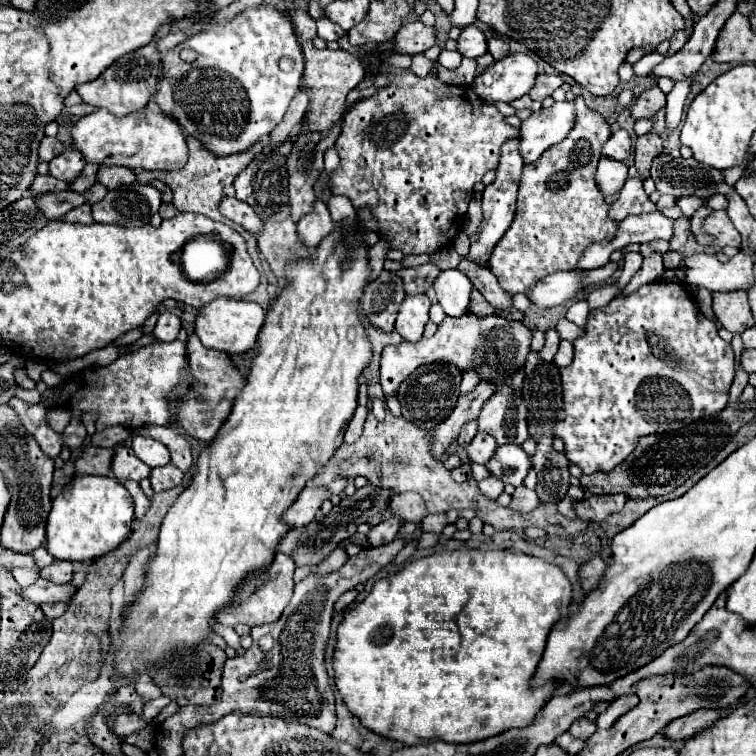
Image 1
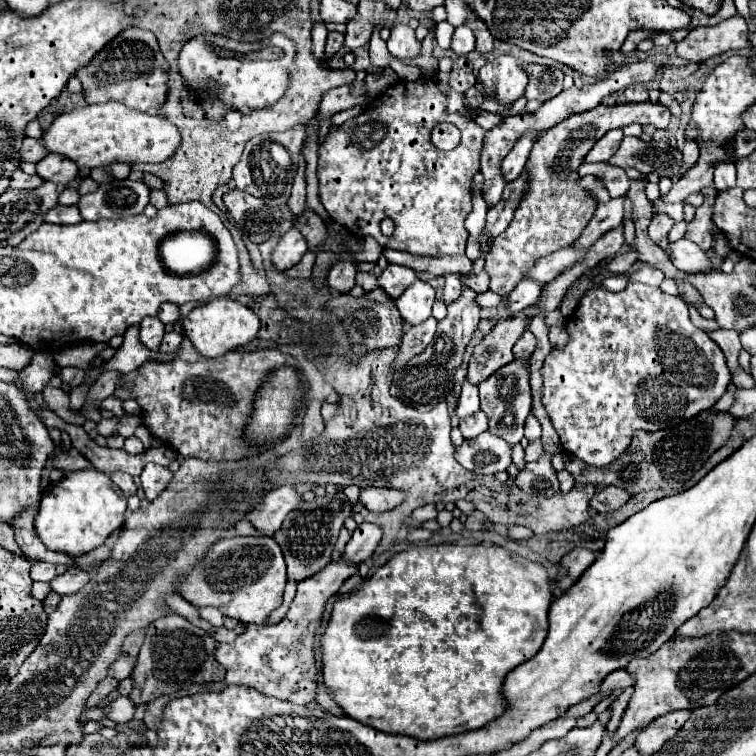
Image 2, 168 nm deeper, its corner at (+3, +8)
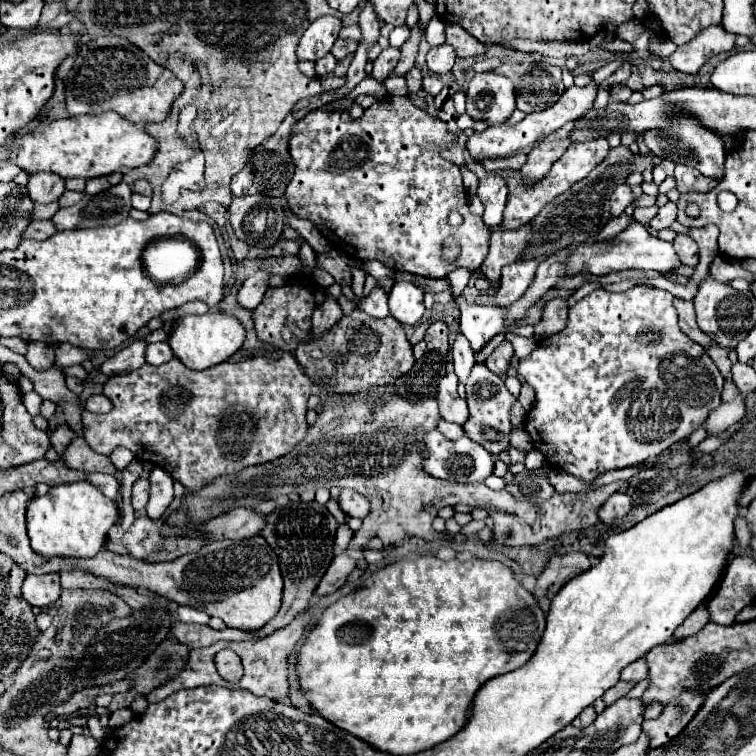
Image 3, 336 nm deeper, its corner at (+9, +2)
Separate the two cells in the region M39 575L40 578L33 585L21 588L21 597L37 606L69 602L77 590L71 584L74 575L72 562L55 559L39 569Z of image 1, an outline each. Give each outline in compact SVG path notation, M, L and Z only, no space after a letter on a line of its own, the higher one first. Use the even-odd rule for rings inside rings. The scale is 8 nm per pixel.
M55 559L52 563L39 569L39 575L42 579L48 580L52 584L71 584L71 579L73 578L72 575L74 575L74 568L72 562Z
M38 578L33 585L21 588L21 597L24 600L35 603L37 606L42 604L52 604L58 602L69 602L77 588L72 584L57 585L48 580Z

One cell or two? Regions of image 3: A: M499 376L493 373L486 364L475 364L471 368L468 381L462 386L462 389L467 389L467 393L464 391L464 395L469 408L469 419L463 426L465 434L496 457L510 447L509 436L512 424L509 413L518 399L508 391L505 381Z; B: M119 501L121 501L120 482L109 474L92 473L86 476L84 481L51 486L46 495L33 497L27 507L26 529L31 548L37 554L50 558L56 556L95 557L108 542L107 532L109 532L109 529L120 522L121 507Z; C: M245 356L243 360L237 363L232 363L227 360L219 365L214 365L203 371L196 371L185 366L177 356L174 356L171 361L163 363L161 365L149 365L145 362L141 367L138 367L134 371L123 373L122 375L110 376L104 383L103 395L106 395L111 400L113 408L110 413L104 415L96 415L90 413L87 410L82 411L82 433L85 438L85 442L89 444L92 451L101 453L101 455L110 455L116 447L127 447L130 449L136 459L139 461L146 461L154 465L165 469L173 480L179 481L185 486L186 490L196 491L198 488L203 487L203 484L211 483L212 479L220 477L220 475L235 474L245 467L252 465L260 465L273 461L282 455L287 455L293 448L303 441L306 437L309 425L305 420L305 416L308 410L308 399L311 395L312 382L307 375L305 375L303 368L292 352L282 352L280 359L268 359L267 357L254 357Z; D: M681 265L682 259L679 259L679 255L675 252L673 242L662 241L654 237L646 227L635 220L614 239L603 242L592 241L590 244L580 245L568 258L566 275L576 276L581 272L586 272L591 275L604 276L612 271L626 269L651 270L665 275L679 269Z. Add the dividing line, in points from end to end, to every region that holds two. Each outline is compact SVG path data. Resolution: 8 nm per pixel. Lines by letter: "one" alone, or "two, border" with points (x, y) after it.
A: one
B: two, border (86, 480), (94, 484), (107, 497), (118, 502)
C: one
D: one

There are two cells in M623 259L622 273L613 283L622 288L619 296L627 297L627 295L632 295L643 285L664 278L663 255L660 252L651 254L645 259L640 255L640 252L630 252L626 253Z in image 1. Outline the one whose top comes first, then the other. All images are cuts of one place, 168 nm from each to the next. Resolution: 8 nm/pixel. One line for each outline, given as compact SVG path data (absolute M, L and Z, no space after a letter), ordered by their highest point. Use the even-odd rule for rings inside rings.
M640 252L626 253L624 259L624 267L622 267L622 273L619 275L618 279L615 279L614 285L623 288L626 286L630 278L633 277L638 269L642 266L643 257L640 255Z
M660 252L651 254L649 257L643 259L642 266L630 278L629 283L622 288L619 296L627 297L627 295L632 295L632 293L635 293L643 285L647 285L647 283L651 283L652 281L658 281L660 278L664 278L664 275L663 255Z

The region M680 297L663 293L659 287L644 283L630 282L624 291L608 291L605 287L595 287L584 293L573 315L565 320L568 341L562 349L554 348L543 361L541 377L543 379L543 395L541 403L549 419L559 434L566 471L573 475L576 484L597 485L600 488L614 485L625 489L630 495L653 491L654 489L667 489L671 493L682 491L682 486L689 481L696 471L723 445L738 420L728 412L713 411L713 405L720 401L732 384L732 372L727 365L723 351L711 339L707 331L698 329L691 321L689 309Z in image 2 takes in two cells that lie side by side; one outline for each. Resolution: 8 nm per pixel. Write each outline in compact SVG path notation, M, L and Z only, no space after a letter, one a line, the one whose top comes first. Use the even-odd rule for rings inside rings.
M630 282L624 291L608 291L605 287L595 287L588 293L584 293L573 315L565 320L564 326L567 330L568 341L562 349L554 348L550 350L549 355L543 361L541 367L541 377L543 379L543 395L541 403L549 419L559 434L561 448L564 452L570 453L570 456L577 457L586 465L593 467L607 467L609 463L620 457L625 450L629 449L633 436L637 431L654 431L663 430L670 426L676 426L678 422L688 421L696 417L698 413L713 408L716 401L720 401L732 384L732 372L727 365L723 351L719 345L711 339L707 331L698 329L691 321L689 309L680 297L663 293L659 287L647 285L644 283Z
M713 409L702 411L696 417L688 419L688 421L678 422L676 426L670 426L663 430L654 431L654 433L646 433L646 431L637 431L633 436L632 443L625 453L617 457L607 467L593 467L586 465L577 457L570 456L570 453L563 452L566 471L573 475L576 484L597 485L600 488L614 485L625 489L630 495L638 495L638 493L653 491L654 489L667 489L671 493L682 491L682 486L689 481L696 471L699 471L704 463L723 445L726 445L728 437L732 434L732 429L738 420L732 417L728 412L716 412Z

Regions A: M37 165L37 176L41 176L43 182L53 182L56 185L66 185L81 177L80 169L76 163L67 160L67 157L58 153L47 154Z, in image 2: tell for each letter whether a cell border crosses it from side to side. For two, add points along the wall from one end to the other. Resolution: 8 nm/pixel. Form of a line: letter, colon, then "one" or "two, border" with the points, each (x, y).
A: one

